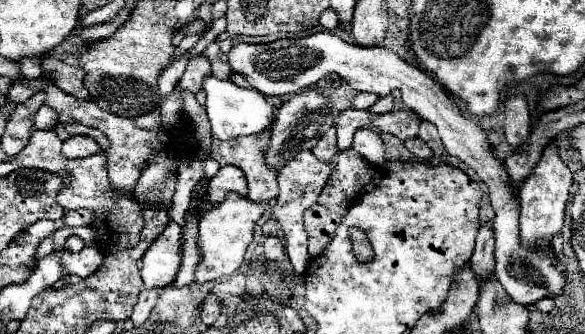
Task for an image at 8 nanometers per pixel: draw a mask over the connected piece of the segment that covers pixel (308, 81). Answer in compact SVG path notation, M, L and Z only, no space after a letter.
M317 32L307 38L293 40L275 40L269 44L243 44L237 42L229 50L229 64L235 72L243 74L251 88L259 90L265 96L285 96L301 92L317 84L319 80L337 74L351 88L359 92L373 92L377 96L387 96L393 90L401 92L403 104L417 112L423 120L437 126L439 136L445 144L447 154L457 156L467 166L471 166L479 180L487 184L491 206L495 210L493 230L495 230L495 278L505 286L507 294L517 304L535 304L541 298L561 296L567 286L567 268L553 254L551 244L545 240L535 242L533 250L521 246L519 238L519 198L509 178L505 164L493 154L485 130L473 118L469 118L457 104L447 96L447 92L423 70L401 60L395 52L387 48L363 48L357 44L347 44L333 32Z

